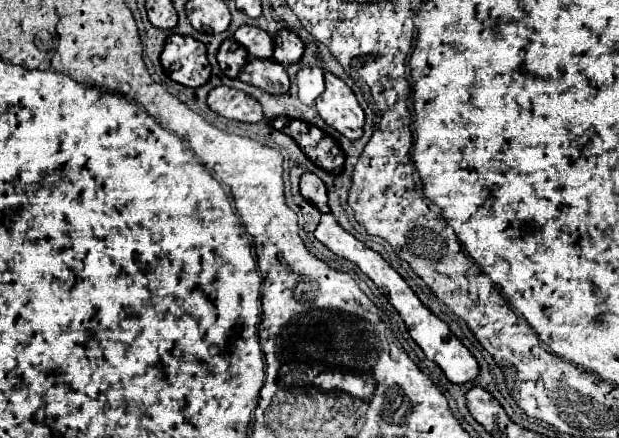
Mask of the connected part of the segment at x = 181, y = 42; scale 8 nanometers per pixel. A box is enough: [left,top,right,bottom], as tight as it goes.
[161,35,211,87]

